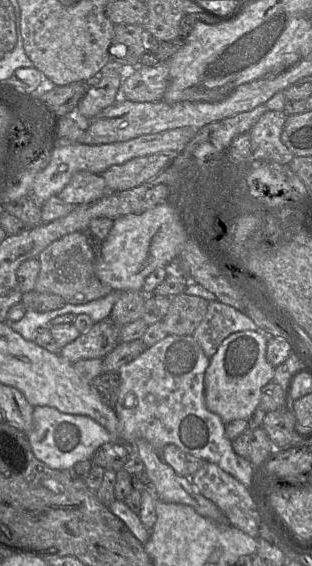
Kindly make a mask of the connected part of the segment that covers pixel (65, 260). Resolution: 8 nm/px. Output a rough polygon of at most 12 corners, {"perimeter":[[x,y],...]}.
{"perimeter":[[84,232],[49,244],[34,290],[84,304],[113,289]]}

